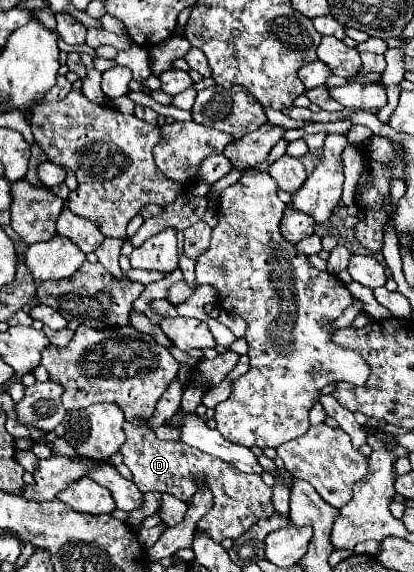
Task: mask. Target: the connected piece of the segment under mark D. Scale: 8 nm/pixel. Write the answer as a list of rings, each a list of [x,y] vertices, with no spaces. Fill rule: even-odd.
[[[143,418],[125,422],[123,430],[127,434],[127,440],[119,452],[123,454],[123,464],[133,472],[133,482],[143,494],[173,494],[185,504],[191,504],[193,496],[201,490],[197,480],[205,480],[203,486],[207,486],[213,494],[213,508],[197,522],[195,532],[207,532],[213,542],[221,544],[225,538],[237,540],[237,536],[245,534],[261,518],[269,518],[275,514],[271,500],[273,490],[261,480],[259,474],[245,474],[233,464],[195,450],[185,442],[161,442],[155,436],[155,430],[149,428],[149,420]]]

